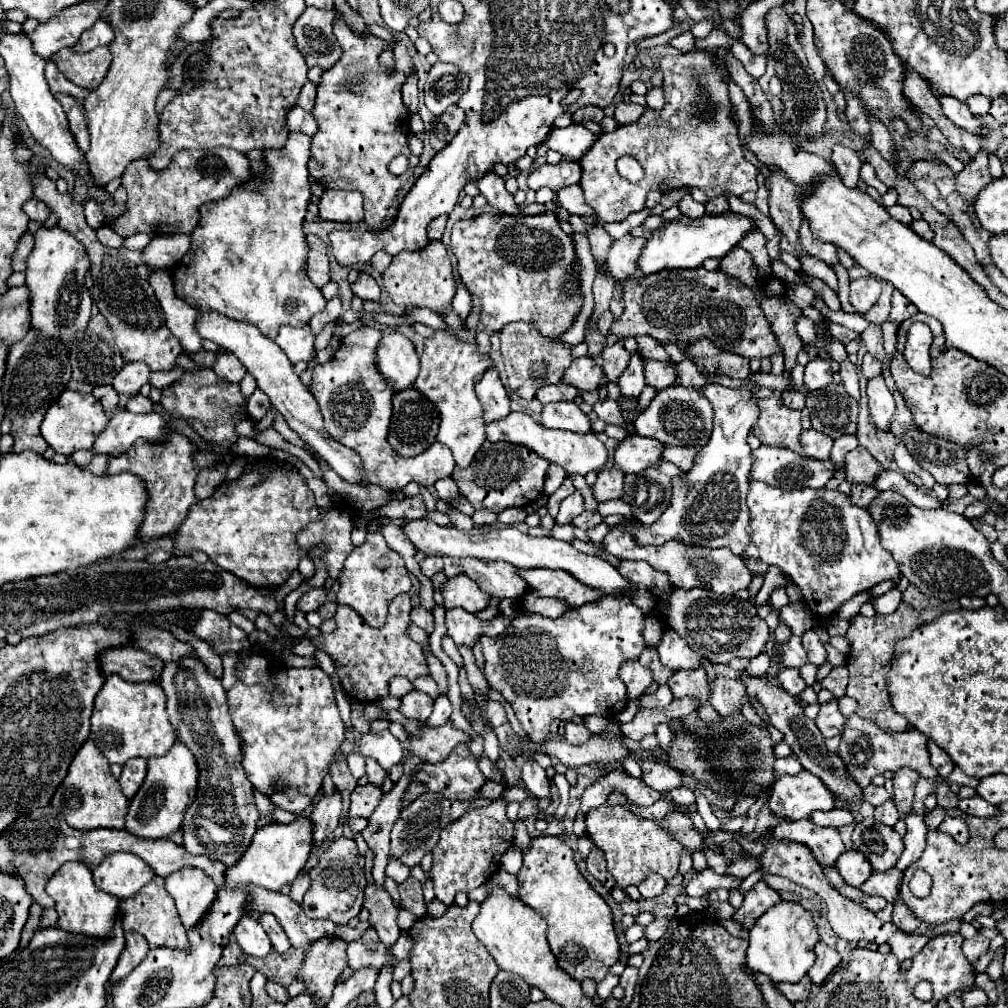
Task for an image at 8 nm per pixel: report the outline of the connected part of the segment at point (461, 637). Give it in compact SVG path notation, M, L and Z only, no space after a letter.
M461 608L447 610L445 624L447 624L447 636L453 638L453 642L457 646L469 646L469 648L473 648L475 642L483 634L497 636L503 632L503 628L487 628L487 620L477 620L477 616L469 614Z

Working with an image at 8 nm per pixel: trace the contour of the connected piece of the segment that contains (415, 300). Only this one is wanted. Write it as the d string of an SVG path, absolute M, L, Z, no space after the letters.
M431 242L423 250L399 252L397 256L393 256L389 268L383 272L383 286L397 306L429 308L443 316L443 306L451 306L451 300L457 292L447 248L443 246L443 242Z

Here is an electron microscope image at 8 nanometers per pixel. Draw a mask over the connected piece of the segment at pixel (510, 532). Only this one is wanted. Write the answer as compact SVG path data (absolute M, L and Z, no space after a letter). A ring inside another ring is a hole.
M411 520L407 522L407 526L403 526L405 534L409 536L409 540L415 544L417 550L429 554L429 556L475 556L475 558L483 558L483 560L505 560L511 562L517 568L555 568L555 570L565 570L571 576L575 576L581 584L601 590L607 596L613 598L623 598L623 596L631 596L635 592L635 584L627 582L615 566L611 566L607 560L599 558L599 556L589 556L583 554L579 550L575 550L569 542L563 540L555 540L555 538L545 538L545 536L529 536L519 532L513 526L507 528L493 528L489 532L483 534L465 534L453 526L445 528L445 526L437 526L429 520Z

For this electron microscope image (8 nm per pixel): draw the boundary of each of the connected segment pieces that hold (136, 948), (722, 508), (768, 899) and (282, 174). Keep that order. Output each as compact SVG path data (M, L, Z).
M125 934L127 938L127 944L125 944L125 950L121 952L121 958L111 974L111 982L117 982L121 978L125 978L135 966L139 966L147 952L149 952L149 946L147 946L147 940L141 938L141 934Z
M709 384L703 388L703 394L713 406L713 432L709 442L701 448L701 452L695 458L693 470L689 470L683 478L675 478L673 482L673 500L669 508L661 514L661 518L653 524L643 524L641 528L633 528L631 524L621 524L623 530L627 530L641 546L645 544L665 544L669 540L683 540L687 544L701 544L707 548L723 548L726 546L737 555L741 556L745 552L745 546L751 542L749 540L749 510L745 504L745 494L749 490L749 470L751 470L751 448L747 444L747 436L751 432L751 426L755 426L759 418L759 406L753 400L753 392L757 390L757 384L745 384L741 388L727 388L721 384Z
M759 880L747 894L745 894L745 902L743 906L733 914L733 920L743 924L747 930L751 930L753 922L765 914L773 904L781 902L781 896L769 888L763 880Z
M291 132L285 148L281 150L263 150L265 164L269 166L269 178L239 186L227 198L209 202L201 206L199 226L191 234L191 248L183 256L181 264L173 270L173 286L179 296L203 310L215 310L227 318L249 322L261 330L267 338L275 340L275 334L269 334L267 326L287 324L287 326L305 326L309 318L325 308L325 298L319 288L307 278L307 242L303 232L303 218L307 214L307 204L311 200L309 190L309 170L307 162L311 158L311 138L299 132Z

